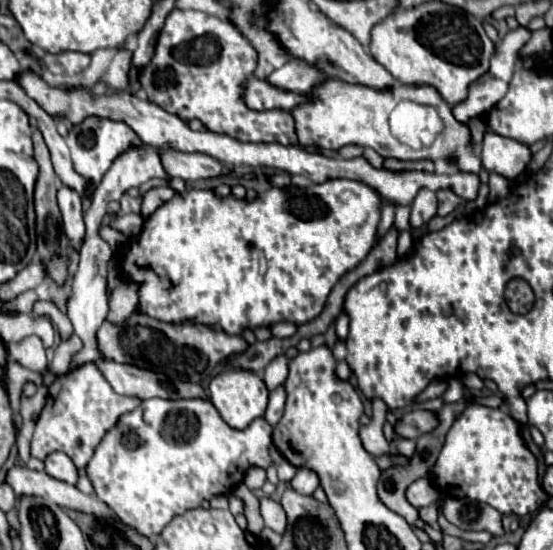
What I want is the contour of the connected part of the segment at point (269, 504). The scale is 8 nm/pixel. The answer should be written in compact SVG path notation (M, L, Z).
M263 496L259 502L261 502L261 512L263 512L261 516L263 516L265 524L267 524L271 530L283 534L283 532L285 532L285 526L287 526L287 518L285 518L285 512L283 512L281 504L273 502L273 500L267 498L267 496Z

